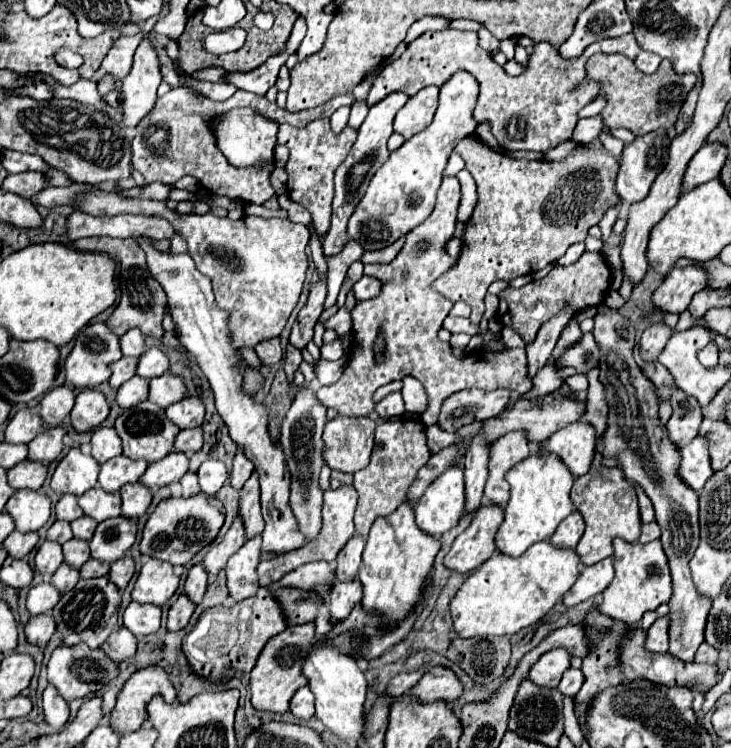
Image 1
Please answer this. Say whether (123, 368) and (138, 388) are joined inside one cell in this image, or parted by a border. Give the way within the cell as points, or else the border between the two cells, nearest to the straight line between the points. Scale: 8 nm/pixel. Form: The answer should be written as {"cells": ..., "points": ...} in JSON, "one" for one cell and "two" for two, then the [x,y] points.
{"cells":"two","points":[[117,390],[122,386],[122,383],[129,381],[132,377],[134,377],[134,375],[136,375]]}

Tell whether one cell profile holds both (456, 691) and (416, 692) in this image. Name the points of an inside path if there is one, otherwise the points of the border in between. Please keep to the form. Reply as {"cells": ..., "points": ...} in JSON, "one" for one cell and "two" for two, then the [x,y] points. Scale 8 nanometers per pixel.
{"cells":"one","points":[[436,681]]}

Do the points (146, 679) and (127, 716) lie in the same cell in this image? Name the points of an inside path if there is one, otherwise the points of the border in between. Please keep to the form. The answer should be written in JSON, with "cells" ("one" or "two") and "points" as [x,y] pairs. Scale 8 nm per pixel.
{"cells":"one","points":[[137,695]]}

